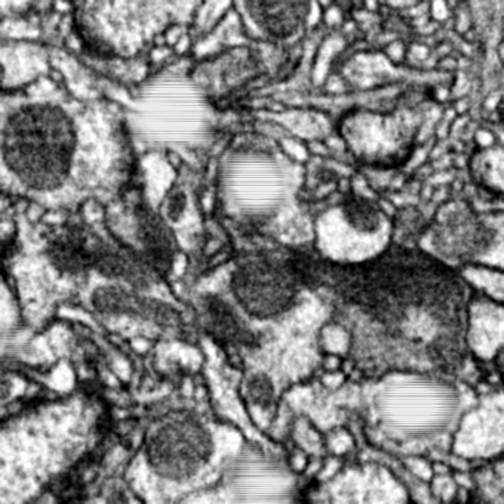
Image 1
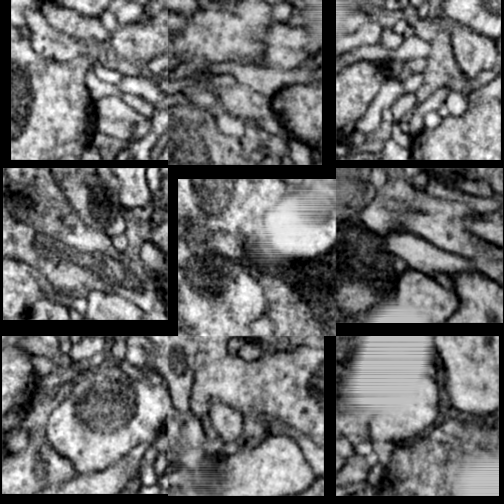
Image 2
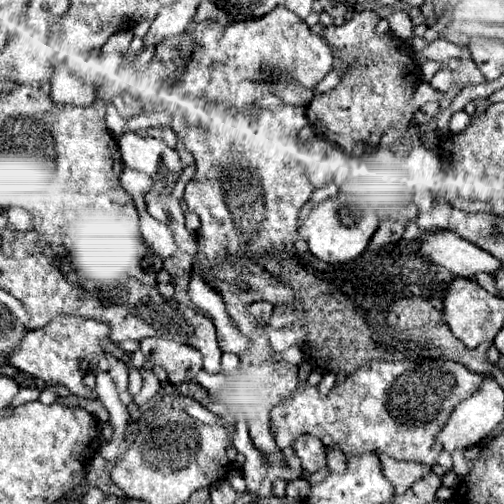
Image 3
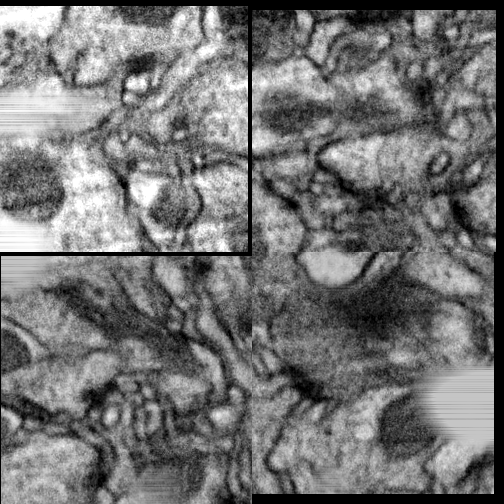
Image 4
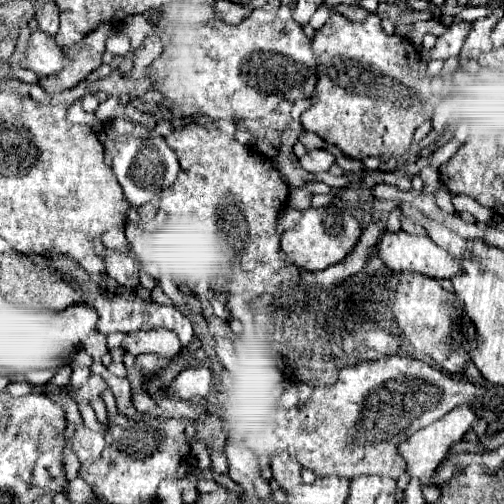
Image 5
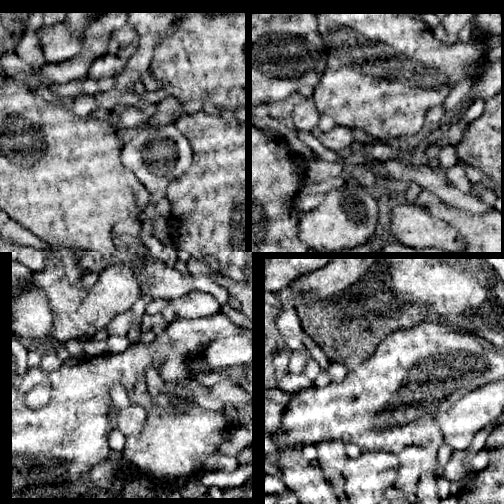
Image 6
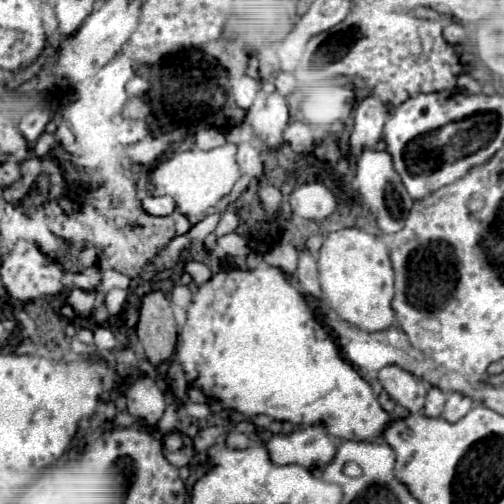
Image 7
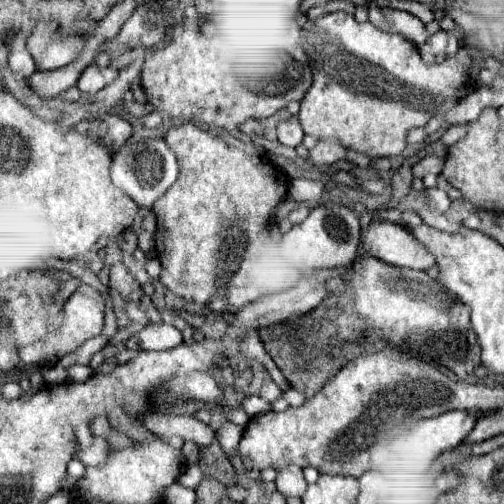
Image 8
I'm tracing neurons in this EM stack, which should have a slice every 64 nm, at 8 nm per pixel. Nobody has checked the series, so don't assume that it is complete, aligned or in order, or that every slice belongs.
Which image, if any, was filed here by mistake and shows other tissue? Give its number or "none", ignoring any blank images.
7

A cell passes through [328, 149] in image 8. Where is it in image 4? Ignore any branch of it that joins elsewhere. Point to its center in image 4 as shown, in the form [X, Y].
[333, 205]

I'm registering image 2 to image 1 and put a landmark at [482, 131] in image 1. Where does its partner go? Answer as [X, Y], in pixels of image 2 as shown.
[426, 115]

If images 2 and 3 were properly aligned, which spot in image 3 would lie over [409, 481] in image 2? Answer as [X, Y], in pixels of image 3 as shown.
[486, 487]

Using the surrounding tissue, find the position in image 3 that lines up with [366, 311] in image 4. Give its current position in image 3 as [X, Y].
[370, 285]

